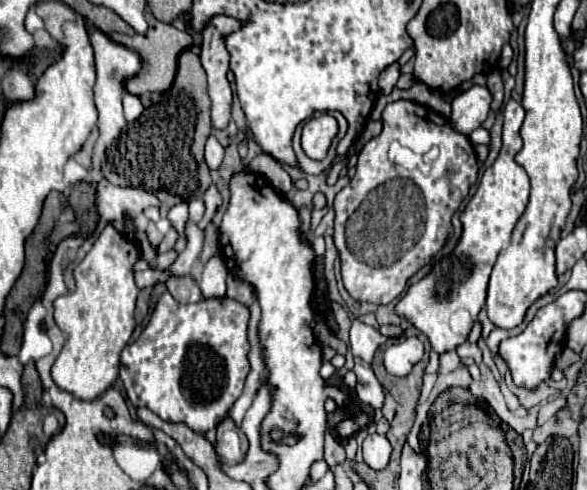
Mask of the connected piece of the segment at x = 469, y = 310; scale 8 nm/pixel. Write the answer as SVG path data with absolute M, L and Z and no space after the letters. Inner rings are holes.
M507 102L503 108L503 118L503 148L497 160L483 172L477 194L461 212L463 236L453 256L437 262L431 274L413 284L397 304L397 314L411 320L411 324L429 338L431 348L439 354L455 350L461 342L467 340L471 326L485 304L491 268L499 252L511 240L511 232L529 202L529 178L515 162L515 154L523 146L519 130L525 118L525 110L519 102Z

